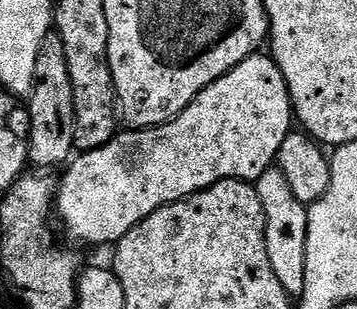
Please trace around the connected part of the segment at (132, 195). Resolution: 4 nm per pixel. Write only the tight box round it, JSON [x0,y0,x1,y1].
[57,54,292,244]

